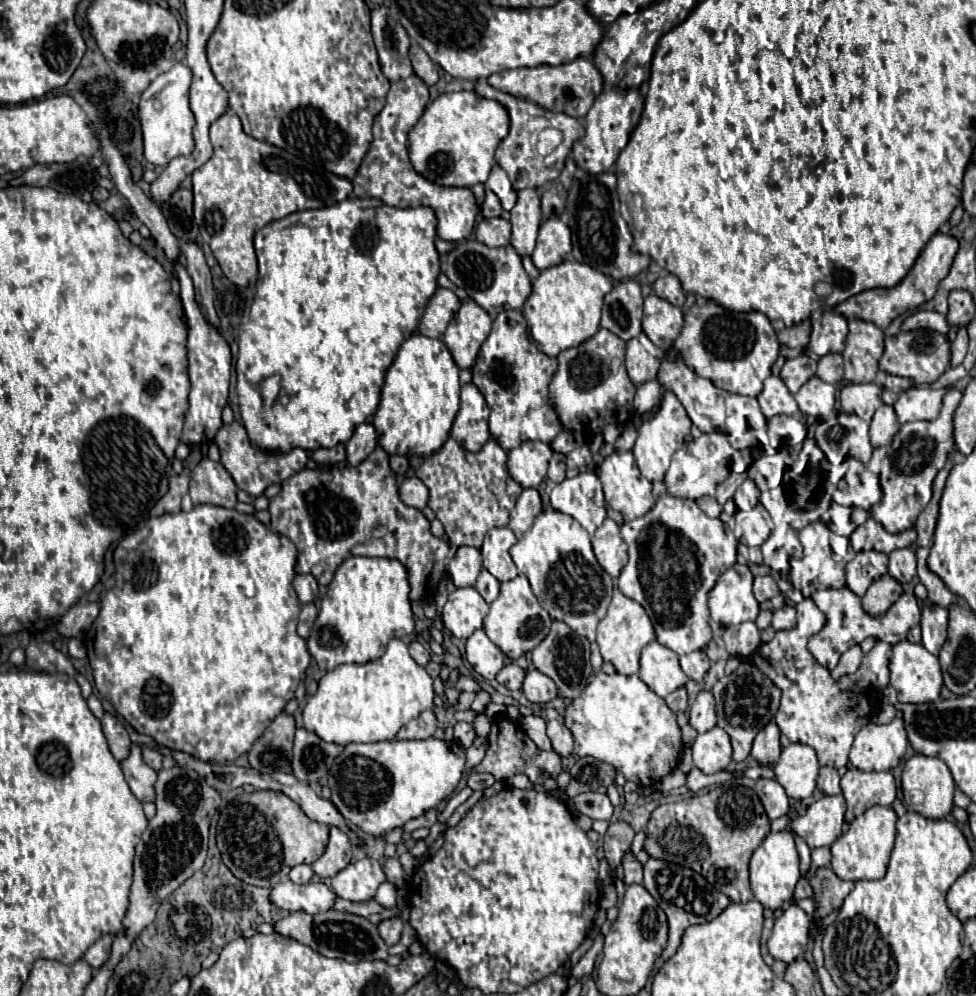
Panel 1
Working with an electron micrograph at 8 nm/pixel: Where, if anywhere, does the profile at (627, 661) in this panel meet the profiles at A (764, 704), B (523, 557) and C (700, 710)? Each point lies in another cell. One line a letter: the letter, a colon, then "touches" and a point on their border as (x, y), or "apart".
A: apart
B: touches (604, 616)
C: apart

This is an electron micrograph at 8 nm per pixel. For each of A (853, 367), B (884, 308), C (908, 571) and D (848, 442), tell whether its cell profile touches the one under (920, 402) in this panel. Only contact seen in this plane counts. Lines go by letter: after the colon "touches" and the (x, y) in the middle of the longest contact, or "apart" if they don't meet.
A: apart
B: apart
C: apart
D: apart

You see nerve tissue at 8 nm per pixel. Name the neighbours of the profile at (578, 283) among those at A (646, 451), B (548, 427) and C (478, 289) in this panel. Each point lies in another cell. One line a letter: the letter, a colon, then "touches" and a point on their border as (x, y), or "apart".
A: apart
B: touches (533, 339)
C: touches (528, 296)

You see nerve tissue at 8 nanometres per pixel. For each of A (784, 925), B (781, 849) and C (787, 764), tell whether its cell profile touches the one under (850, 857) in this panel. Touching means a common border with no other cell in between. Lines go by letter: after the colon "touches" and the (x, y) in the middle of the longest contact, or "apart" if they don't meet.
A: apart
B: apart
C: apart

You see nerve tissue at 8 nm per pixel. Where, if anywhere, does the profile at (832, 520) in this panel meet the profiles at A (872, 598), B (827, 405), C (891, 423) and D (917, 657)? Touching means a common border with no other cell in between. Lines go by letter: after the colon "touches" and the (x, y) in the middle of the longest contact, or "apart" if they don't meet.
A: apart
B: apart
C: apart
D: apart

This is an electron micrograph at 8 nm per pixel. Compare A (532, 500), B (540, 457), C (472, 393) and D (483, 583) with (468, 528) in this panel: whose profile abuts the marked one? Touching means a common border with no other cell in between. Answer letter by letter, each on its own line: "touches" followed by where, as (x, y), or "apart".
A: touches (511, 512)
B: touches (509, 473)
C: touches (466, 448)
D: apart

